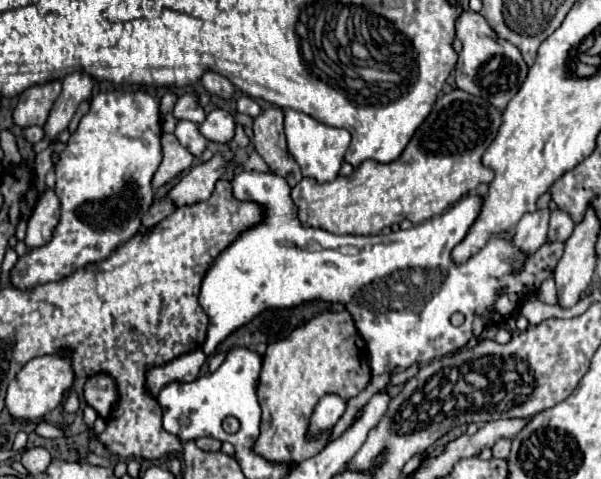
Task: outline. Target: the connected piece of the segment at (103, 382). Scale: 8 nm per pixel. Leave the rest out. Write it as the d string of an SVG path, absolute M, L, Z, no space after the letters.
M96 374L92 376L88 382L86 382L86 388L84 388L84 398L86 402L102 416L106 418L112 404L116 402L118 394L116 394L116 384L110 376L106 374Z

